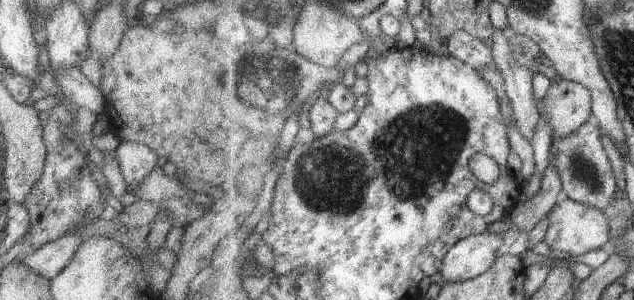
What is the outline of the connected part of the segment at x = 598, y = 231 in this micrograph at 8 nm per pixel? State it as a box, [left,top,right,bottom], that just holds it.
[545,198,611,256]

